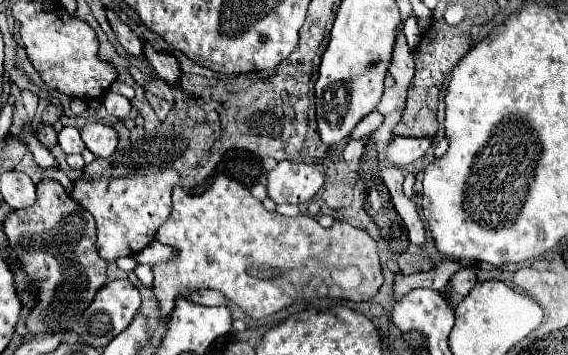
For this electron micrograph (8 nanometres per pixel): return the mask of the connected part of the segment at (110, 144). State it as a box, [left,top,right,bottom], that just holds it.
[82,122,118,158]

